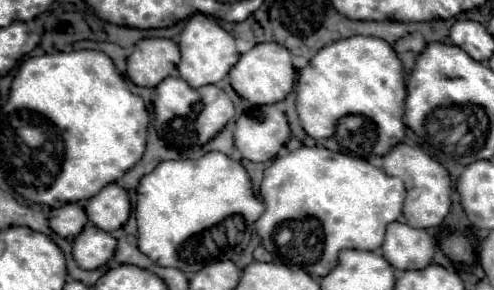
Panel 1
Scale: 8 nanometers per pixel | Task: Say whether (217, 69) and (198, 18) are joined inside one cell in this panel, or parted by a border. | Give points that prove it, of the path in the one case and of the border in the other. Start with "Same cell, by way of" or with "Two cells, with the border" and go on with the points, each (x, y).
Same cell, by way of (205, 51), (201, 40)

